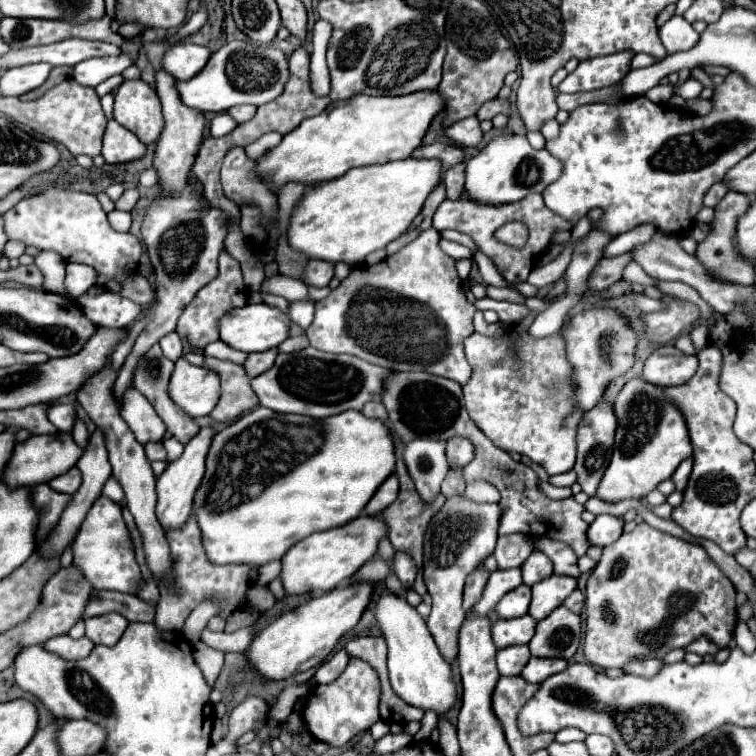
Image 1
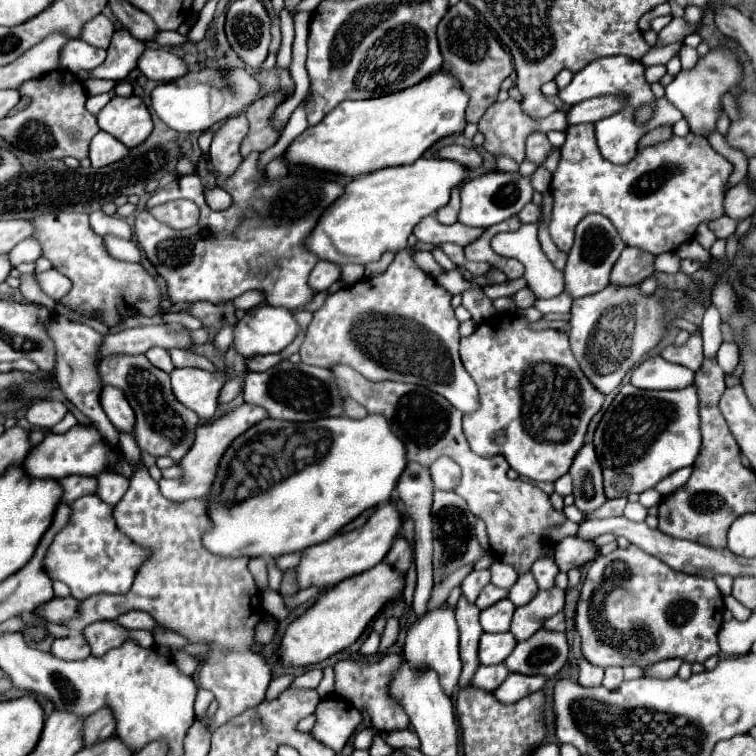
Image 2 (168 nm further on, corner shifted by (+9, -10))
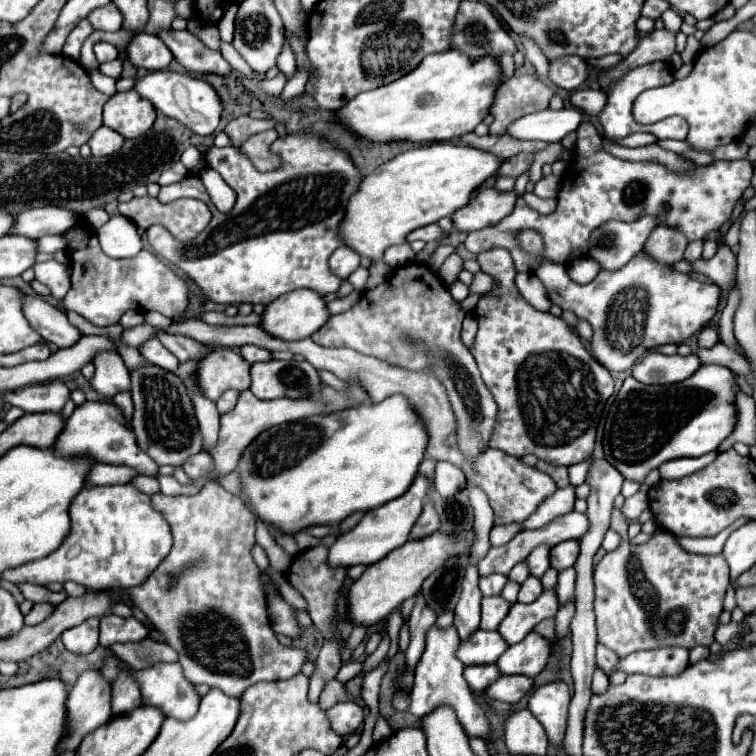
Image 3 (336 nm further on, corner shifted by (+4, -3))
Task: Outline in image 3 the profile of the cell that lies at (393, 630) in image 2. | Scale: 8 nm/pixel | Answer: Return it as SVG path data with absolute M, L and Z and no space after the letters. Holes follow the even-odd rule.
M349 661L349 663L343 663L343 667L339 669L339 673L337 673L337 681L341 681L341 683L347 683L349 679L353 679L357 673L361 671L361 663L357 663L357 661Z

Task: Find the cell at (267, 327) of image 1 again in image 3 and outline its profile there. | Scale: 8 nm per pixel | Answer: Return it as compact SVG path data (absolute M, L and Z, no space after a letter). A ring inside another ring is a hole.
M295 289L267 305L261 315L261 327L273 337L297 341L319 331L329 317L323 295L313 289Z

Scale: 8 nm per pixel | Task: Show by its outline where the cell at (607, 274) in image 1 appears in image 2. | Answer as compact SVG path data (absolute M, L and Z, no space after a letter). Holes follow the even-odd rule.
M626 246L610 272L610 286L640 284L654 272L654 254Z

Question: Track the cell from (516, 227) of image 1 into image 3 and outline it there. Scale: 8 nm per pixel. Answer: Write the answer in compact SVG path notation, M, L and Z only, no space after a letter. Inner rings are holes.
M585 121L577 129L575 161L569 163L563 175L563 189L559 193L557 209L549 215L541 215L529 209L524 199L517 199L515 209L493 229L483 229L481 233L469 233L465 247L471 253L481 253L491 247L509 249L519 273L533 273L541 259L553 263L567 263L589 251L589 237L593 229L605 225L607 221L635 221L643 215L659 215L660 225L675 227L687 235L689 241L705 239L711 231L719 231L723 223L729 221L731 211L743 191L751 185L753 165L747 159L741 161L715 161L709 167L695 165L689 173L673 173L665 165L649 163L629 163L621 161L601 149L603 137L593 123ZM665 207L671 211L665 213ZM533 229L543 237L541 257L529 255L519 243L519 231Z

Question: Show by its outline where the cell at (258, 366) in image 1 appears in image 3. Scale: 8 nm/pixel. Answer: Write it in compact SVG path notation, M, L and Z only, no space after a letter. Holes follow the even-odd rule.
M225 391L225 393L219 397L219 401L217 401L219 413L221 413L221 415L223 415L223 413L229 413L229 411L235 407L237 397L239 397L237 391Z

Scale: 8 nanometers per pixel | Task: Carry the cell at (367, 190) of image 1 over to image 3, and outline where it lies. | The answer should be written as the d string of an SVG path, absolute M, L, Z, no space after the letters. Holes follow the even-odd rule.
M445 141L413 147L363 177L359 191L349 199L345 219L341 223L341 235L345 245L373 261L367 286L374 287L371 283L378 279L377 272L382 268L388 274L393 273L394 270L383 261L387 247L405 243L405 237L417 227L437 223L441 217L451 217L453 211L469 203L471 193L477 187L495 175L501 163L503 159L489 151Z

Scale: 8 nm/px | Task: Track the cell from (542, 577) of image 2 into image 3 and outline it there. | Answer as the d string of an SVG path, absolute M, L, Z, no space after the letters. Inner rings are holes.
M541 545L541 547L533 549L533 551L529 553L529 557L525 559L525 563L527 563L527 567L529 567L529 573L531 573L533 577L541 577L541 573L545 573L545 569L551 567L551 565L549 565L549 549L551 549L551 547Z

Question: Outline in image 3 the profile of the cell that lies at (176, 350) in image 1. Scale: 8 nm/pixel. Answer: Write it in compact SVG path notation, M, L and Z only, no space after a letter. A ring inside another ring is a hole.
M153 337L153 339L147 339L147 341L141 345L141 355L143 355L149 363L159 365L159 367L163 367L163 369L167 369L167 371L175 371L177 365L179 365L177 357L173 357L173 355L161 345L161 341L157 341L155 337Z

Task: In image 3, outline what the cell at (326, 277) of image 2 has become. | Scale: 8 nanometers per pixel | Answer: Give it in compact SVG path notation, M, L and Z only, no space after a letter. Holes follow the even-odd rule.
M341 245L329 259L329 267L333 269L333 273L337 273L337 277L347 279L357 267L359 267L361 255L357 255L351 247Z

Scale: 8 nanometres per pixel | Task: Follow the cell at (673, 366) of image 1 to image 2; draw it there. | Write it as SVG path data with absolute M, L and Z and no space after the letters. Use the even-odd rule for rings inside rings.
M662 356L646 358L634 372L630 382L642 390L682 390L690 386L694 372L686 366L672 364Z

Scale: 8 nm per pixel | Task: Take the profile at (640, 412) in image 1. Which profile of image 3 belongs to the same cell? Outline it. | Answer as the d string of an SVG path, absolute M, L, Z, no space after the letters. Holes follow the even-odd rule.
M701 365L689 379L677 385L641 385L633 377L627 377L609 411L609 421L603 437L605 459L613 467L617 467L625 479L643 481L651 469L669 459L701 457L705 453L717 451L717 447L733 433L737 425L735 387L737 375L723 365Z

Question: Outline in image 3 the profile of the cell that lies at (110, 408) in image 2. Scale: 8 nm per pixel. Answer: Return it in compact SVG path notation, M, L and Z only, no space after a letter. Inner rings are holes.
M99 351L93 359L95 375L91 379L91 387L103 397L111 399L115 393L129 389L129 371L121 357L111 351Z

